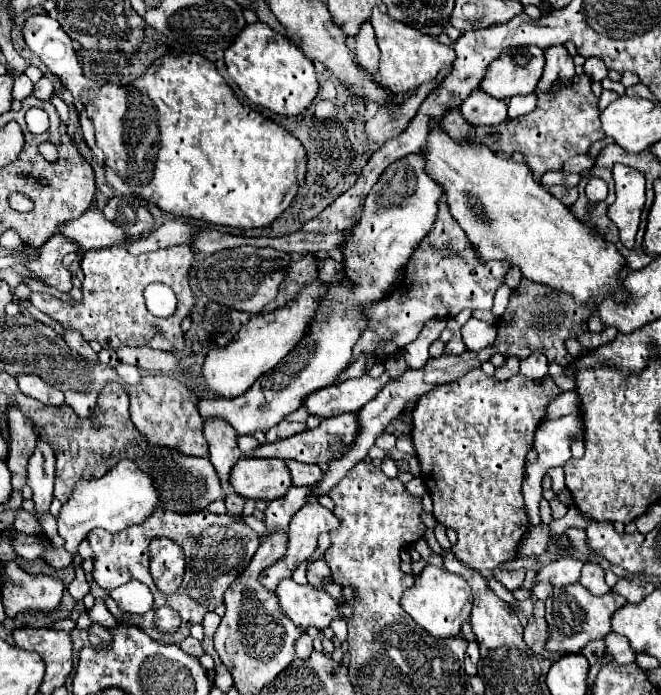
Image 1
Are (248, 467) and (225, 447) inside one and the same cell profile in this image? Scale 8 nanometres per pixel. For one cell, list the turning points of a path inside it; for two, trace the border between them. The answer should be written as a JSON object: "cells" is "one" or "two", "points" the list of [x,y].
{"cells":"two","points":[[231,490],[229,484],[230,473],[233,469],[233,466],[242,457]]}

